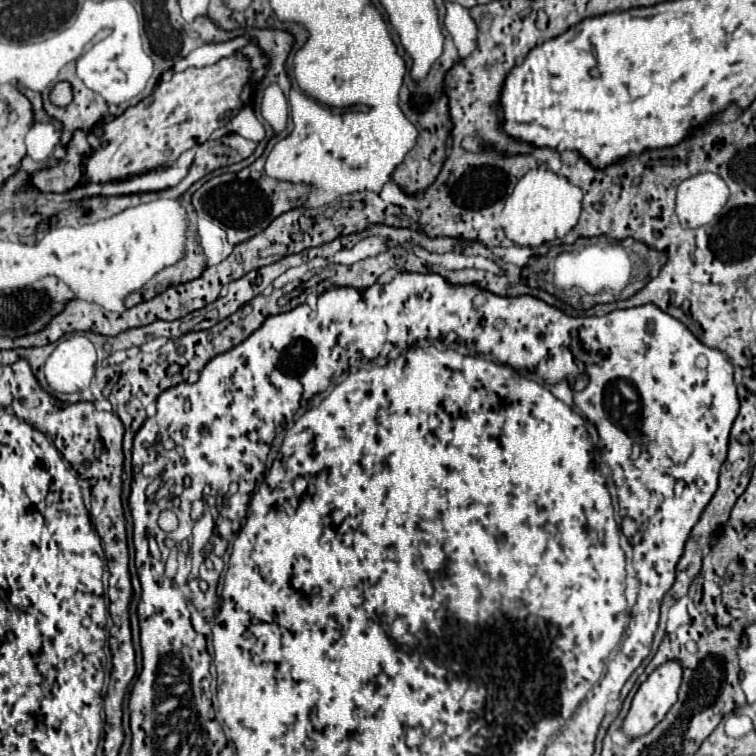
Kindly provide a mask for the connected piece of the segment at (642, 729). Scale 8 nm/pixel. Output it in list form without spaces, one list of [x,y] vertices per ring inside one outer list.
[[[666,662],[640,684],[620,728],[630,740],[648,734],[672,708],[678,698],[680,674],[678,662]]]

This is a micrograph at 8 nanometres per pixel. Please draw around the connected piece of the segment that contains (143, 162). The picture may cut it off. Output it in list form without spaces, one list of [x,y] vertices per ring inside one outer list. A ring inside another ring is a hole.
[[[230,56],[206,68],[176,72],[168,82],[160,80],[150,96],[102,126],[100,144],[82,158],[82,176],[94,184],[122,180],[172,162],[192,146],[204,144],[216,128],[226,126],[238,114],[240,92],[250,76],[248,60]]]

